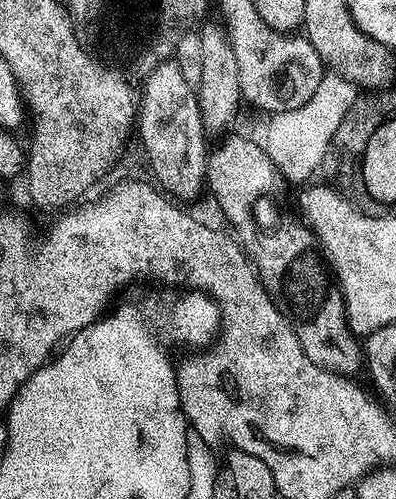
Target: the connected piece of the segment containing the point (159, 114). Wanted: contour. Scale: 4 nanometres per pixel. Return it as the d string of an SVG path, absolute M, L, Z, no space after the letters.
M174 60L160 64L156 67L151 74L145 75L144 84L146 87L141 87L140 90L140 113L136 119L136 134L142 137L142 146L146 149L146 158L150 161L150 170L158 177L157 185L161 187L167 195L173 196L175 199L183 200L182 198L194 198L201 190L204 190L206 186L206 159L208 157L208 145L206 146L206 134L202 131L202 118L204 119L204 110L200 105L200 99L196 93L195 87L188 84L187 80L184 80L184 74L181 72L177 63Z

